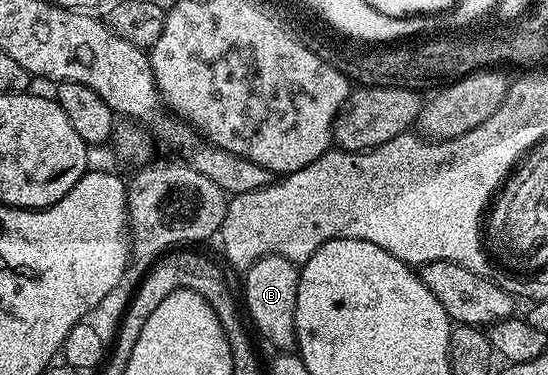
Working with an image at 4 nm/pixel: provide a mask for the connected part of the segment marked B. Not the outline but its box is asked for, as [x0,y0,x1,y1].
[243,254,300,352]

